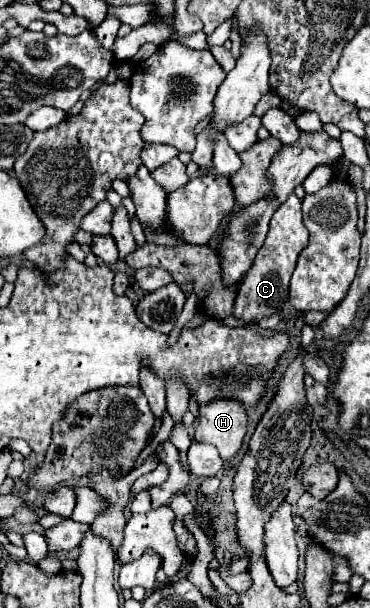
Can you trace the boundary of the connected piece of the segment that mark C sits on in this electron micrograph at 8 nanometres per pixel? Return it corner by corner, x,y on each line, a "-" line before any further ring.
290,195
286,203
282,203
270,221
270,231
266,235
264,245
260,247
254,265
244,275
240,283
240,291
236,297
234,315
244,319
246,323
258,323
262,317
282,311
284,303
288,301
288,285
290,275
296,267
298,255
304,251
308,243
308,231
302,223
302,201
296,195

